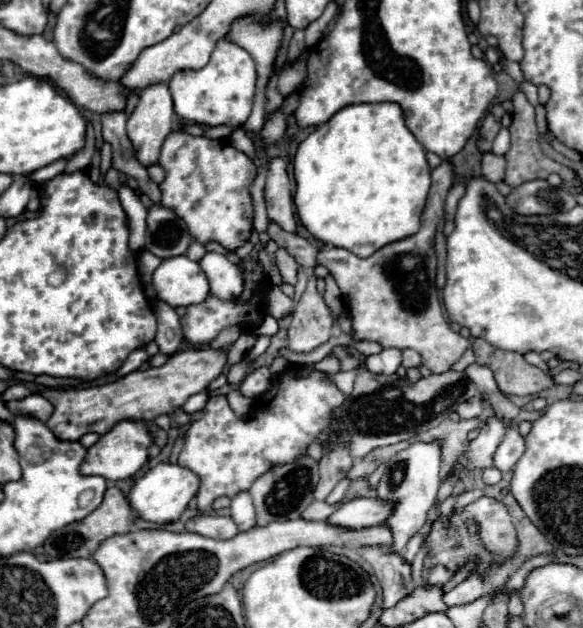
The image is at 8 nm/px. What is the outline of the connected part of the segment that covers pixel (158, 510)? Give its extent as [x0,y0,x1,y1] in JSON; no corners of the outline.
[127,463,199,525]

